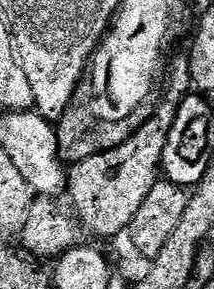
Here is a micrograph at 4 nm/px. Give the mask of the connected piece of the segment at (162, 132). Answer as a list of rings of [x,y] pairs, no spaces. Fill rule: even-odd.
[[[182,52],[165,67],[166,83],[161,83],[162,99],[150,114],[150,119],[142,127],[135,129],[116,148],[90,159],[73,163],[68,170],[68,191],[70,206],[86,230],[91,230],[98,238],[114,238],[118,233],[129,231],[136,212],[148,200],[152,188],[160,180],[164,144],[168,144],[168,132],[176,120],[176,112],[186,95],[192,90],[190,55]]]

